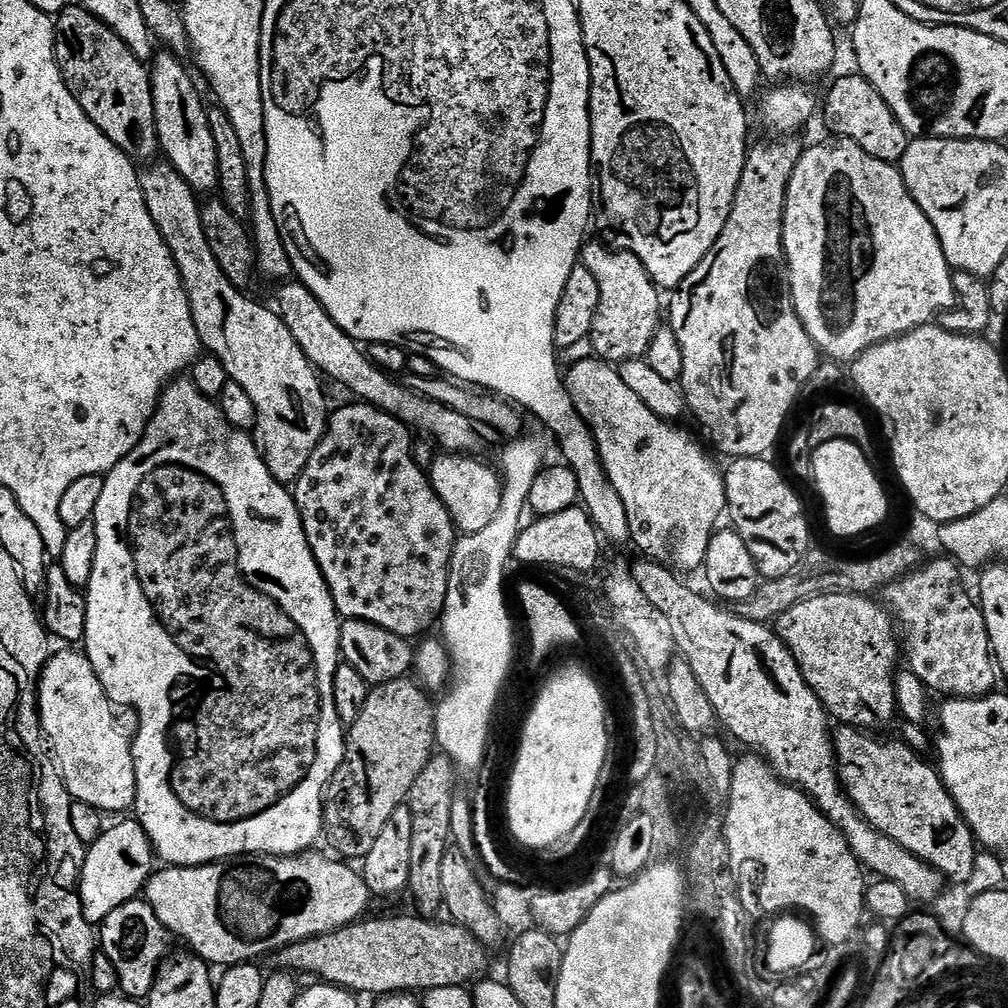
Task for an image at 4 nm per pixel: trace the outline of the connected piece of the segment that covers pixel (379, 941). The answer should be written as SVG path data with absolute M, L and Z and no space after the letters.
M415 914L368 919L280 949L274 956L275 967L296 974L309 972L317 981L337 984L353 994L373 992L379 998L390 992L415 993L418 988L464 986L488 964L485 945L458 923L442 924Z

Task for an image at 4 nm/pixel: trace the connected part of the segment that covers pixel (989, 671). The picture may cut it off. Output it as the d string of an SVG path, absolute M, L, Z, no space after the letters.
M951 558L921 563L903 577L883 589L883 603L894 613L895 623L902 633L902 652L908 656L907 667L927 686L929 693L941 692L944 698L969 700L986 696L998 681L998 665L992 654L992 643L986 630L986 618L979 603L970 598L965 581L960 578L961 565Z

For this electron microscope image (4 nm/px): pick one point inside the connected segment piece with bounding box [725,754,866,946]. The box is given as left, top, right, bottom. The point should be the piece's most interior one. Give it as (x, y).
(809, 861)

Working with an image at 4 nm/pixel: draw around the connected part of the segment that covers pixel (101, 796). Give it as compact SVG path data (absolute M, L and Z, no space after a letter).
M64 650L49 655L48 663L40 671L38 681L38 703L40 706L40 726L51 751L55 763L60 769L60 777L64 780L73 801L89 804L103 814L124 812L136 802L136 775L134 774L134 758L132 757L132 740L124 737L116 722L114 705L109 700L98 674L94 674L94 666L80 650Z

